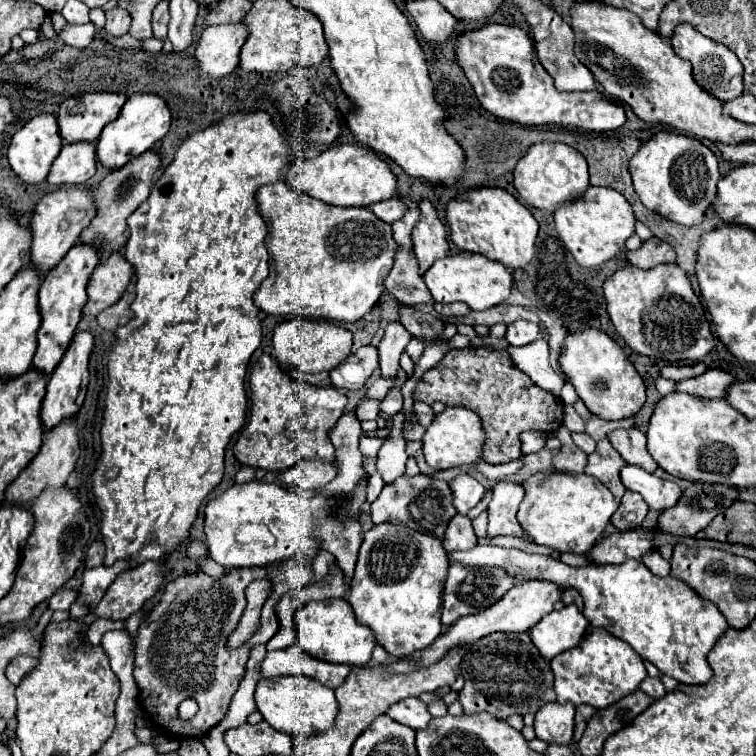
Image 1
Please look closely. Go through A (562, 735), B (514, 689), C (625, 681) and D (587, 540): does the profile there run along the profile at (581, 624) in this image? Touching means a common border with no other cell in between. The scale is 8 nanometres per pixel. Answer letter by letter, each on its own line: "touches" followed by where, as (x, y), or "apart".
A: apart
B: touches (537, 647)
C: touches (571, 647)
D: apart

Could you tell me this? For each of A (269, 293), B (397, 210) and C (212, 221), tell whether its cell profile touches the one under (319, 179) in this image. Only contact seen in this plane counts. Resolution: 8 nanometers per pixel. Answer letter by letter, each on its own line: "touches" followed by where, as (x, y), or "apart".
A: touches (320, 199)
B: touches (382, 200)
C: touches (290, 165)

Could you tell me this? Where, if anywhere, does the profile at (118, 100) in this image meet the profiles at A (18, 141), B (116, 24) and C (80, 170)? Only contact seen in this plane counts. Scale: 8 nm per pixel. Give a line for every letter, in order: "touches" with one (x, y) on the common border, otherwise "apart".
A: touches (58, 128)
B: apart
C: touches (79, 142)

